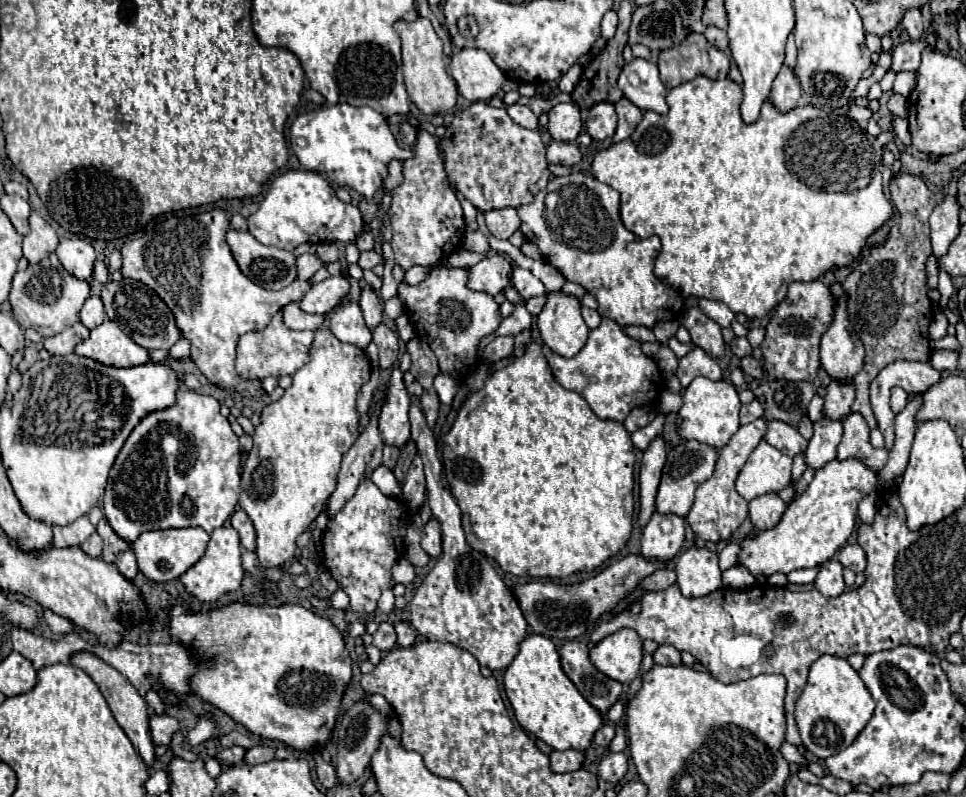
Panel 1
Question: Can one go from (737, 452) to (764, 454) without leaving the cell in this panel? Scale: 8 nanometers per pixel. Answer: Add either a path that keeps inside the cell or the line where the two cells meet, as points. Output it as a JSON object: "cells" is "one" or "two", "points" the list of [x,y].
{"cells":"two","points":[[748,502],[737,493],[736,480],[749,455],[764,440]]}

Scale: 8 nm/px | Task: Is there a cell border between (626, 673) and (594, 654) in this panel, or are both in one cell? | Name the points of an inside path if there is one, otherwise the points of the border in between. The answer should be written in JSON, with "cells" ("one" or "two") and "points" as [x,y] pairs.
{"cells":"one","points":[[628,671],[614,650]]}

